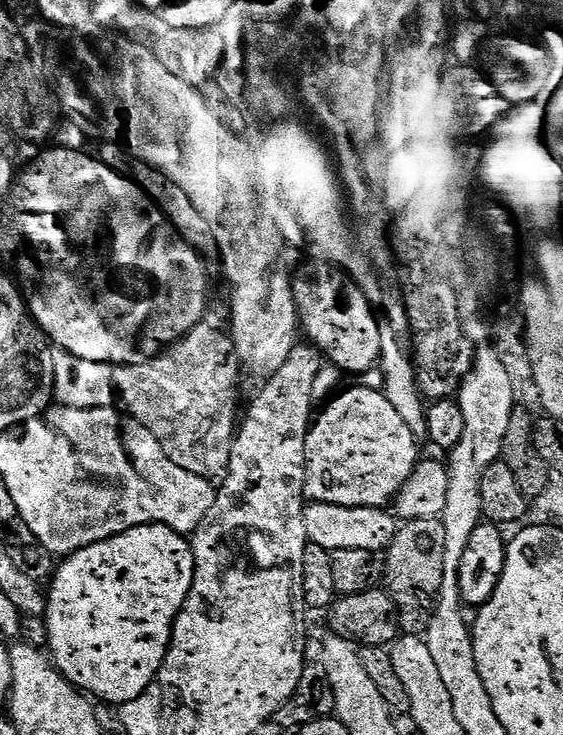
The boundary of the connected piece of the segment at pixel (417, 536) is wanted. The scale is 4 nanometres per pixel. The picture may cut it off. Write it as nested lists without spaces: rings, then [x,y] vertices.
[[[443,519],[409,520],[397,527],[384,556],[383,587],[394,602],[400,627],[408,634],[428,631],[444,577],[446,530]]]

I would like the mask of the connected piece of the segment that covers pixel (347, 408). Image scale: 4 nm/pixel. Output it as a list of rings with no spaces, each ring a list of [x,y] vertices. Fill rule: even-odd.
[[[348,388],[337,391],[319,409],[306,438],[306,466],[304,467],[304,494],[309,501],[351,508],[387,509],[395,501],[396,492],[402,490],[406,478],[416,469],[422,453],[416,446],[418,438],[394,406],[385,398],[383,391],[372,388]]]

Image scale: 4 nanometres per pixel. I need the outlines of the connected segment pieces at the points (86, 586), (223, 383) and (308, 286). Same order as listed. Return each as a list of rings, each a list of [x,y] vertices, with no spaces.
[[[164,524],[131,528],[72,553],[57,567],[46,592],[52,663],[73,688],[97,701],[119,706],[137,698],[159,677],[172,641],[172,627],[192,589],[195,569],[191,543]]]
[[[208,322],[194,326],[173,344],[167,345],[160,355],[144,360],[141,364],[122,364],[113,367],[116,400],[125,416],[136,420],[154,438],[158,438],[158,446],[174,462],[174,466],[182,466],[182,470],[190,470],[190,474],[198,474],[198,478],[216,482],[228,470],[232,442],[238,431],[238,412],[236,416],[236,383],[242,377],[242,365],[236,356],[234,342],[227,331],[219,332],[211,328]]]
[[[340,274],[316,276],[313,280],[297,279],[292,286],[296,299],[299,327],[325,361],[339,368],[341,373],[368,372],[377,367],[380,358],[378,322],[372,307],[366,302],[357,284]]]

